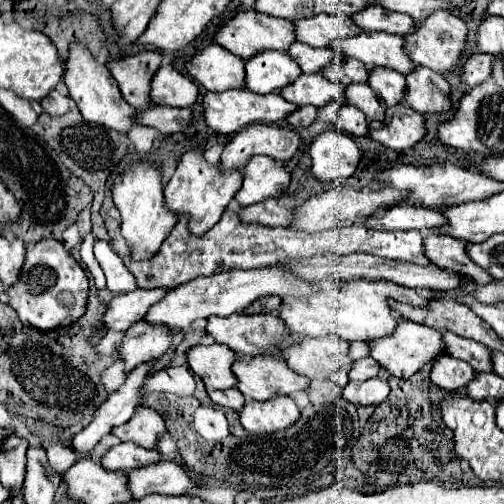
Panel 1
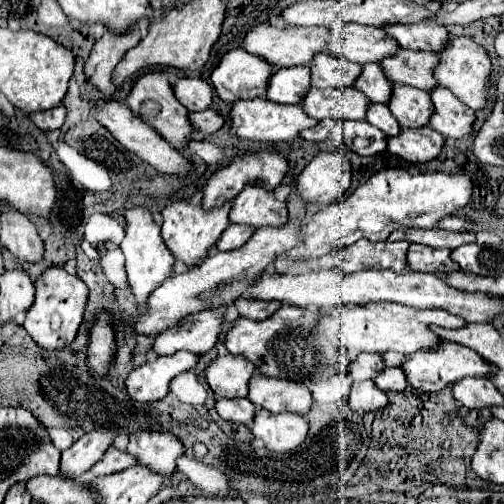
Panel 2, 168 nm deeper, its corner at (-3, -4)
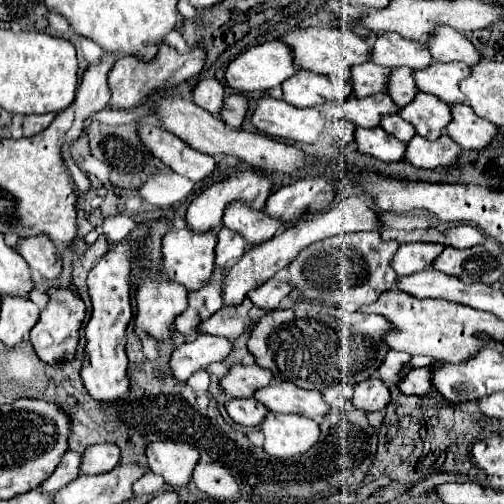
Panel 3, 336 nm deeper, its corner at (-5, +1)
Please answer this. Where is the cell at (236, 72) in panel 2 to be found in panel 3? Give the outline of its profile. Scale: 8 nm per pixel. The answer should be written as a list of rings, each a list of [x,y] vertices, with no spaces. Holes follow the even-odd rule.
[[[273,40],[273,42],[265,42],[261,46],[253,46],[249,48],[247,52],[243,52],[241,56],[237,56],[227,72],[225,72],[225,78],[227,78],[227,84],[241,92],[241,94],[247,94],[247,92],[265,92],[265,90],[271,90],[275,86],[281,86],[289,76],[297,74],[297,64],[295,64],[295,56],[293,56],[293,50],[281,40]]]

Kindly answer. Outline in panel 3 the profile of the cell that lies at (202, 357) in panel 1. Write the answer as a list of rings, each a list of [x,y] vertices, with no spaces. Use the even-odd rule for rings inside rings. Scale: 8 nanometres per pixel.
[[[233,366],[227,376],[221,378],[223,390],[231,398],[249,398],[259,388],[269,386],[273,380],[273,372],[263,370],[261,366]]]

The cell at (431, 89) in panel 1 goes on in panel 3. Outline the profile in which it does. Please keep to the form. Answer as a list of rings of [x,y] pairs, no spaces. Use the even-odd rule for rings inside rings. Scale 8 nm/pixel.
[[[451,106],[453,120],[445,132],[463,148],[463,150],[483,150],[491,144],[497,134],[497,126],[481,120],[471,106]]]

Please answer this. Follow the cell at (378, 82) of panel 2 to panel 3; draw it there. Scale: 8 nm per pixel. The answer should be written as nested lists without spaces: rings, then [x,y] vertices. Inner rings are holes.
[[[395,68],[393,70],[393,80],[389,82],[389,96],[393,98],[393,102],[397,102],[397,106],[407,106],[415,94],[419,92],[415,78],[413,78],[413,70],[411,68]]]

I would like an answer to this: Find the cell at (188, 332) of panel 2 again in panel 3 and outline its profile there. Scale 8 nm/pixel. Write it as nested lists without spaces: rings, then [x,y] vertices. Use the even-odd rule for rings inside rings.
[[[247,298],[243,300],[241,308],[221,308],[209,320],[205,320],[205,324],[201,324],[201,332],[235,340],[243,332],[249,330],[251,326],[249,310],[251,308],[253,308],[253,302]]]

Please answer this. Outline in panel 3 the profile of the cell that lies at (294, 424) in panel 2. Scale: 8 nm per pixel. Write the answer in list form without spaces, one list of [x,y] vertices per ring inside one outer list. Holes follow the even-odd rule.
[[[269,412],[261,430],[265,434],[265,452],[281,460],[305,454],[319,440],[319,424],[297,414]]]

